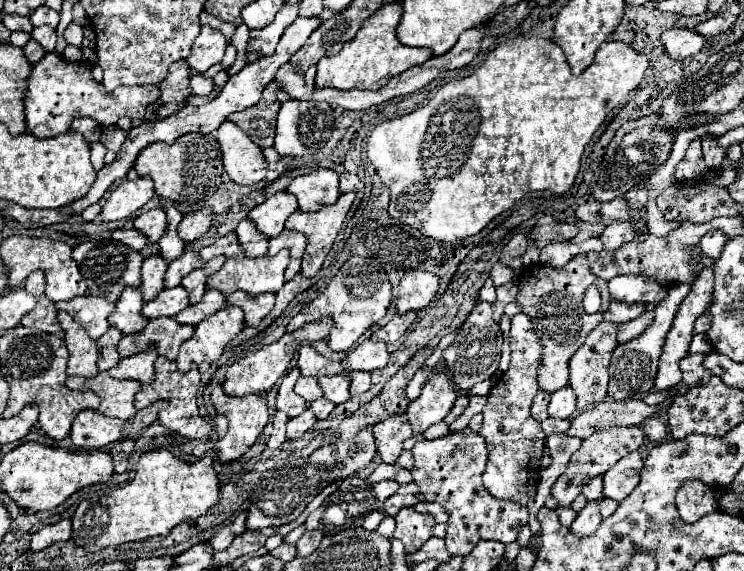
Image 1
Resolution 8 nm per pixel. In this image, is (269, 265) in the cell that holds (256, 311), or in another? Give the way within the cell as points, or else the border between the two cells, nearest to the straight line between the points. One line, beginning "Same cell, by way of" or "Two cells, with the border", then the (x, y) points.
Two cells, with the border (227, 295), (232, 295), (237, 291), (244, 291), (249, 293), (249, 295), (254, 296), (266, 292), (275, 293)

